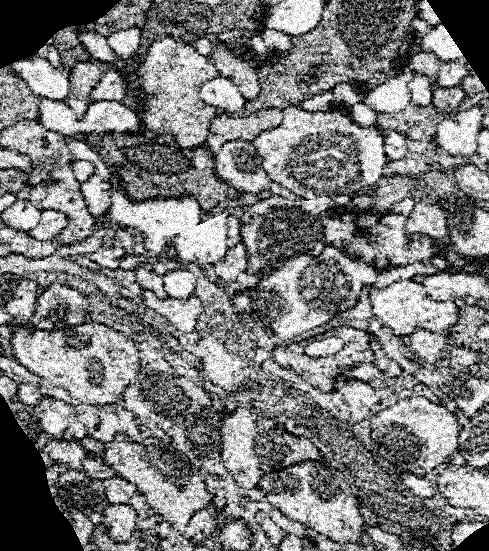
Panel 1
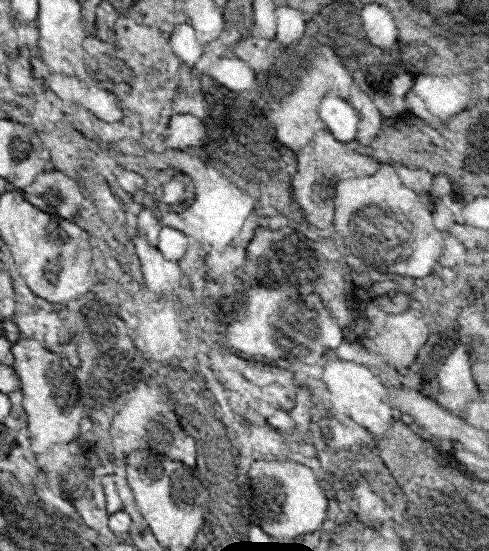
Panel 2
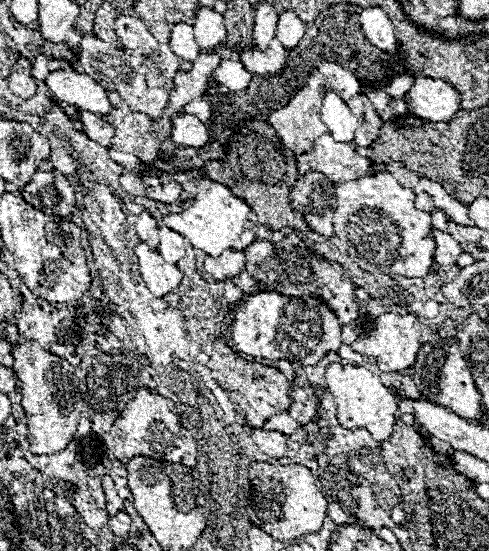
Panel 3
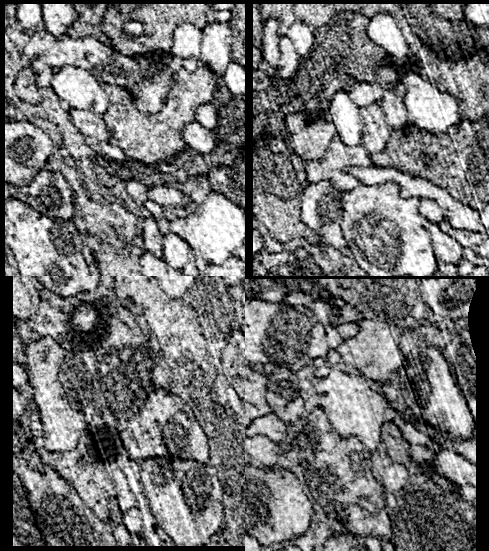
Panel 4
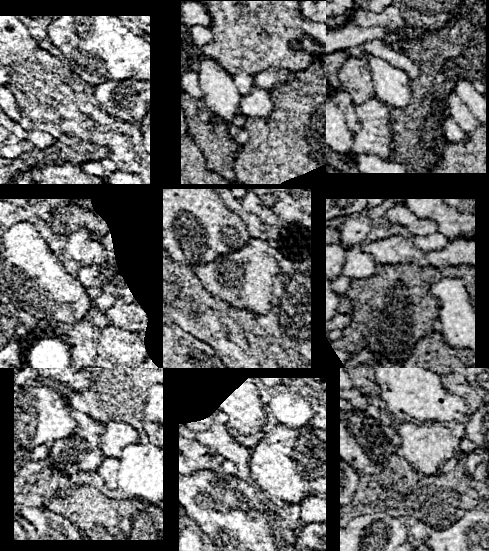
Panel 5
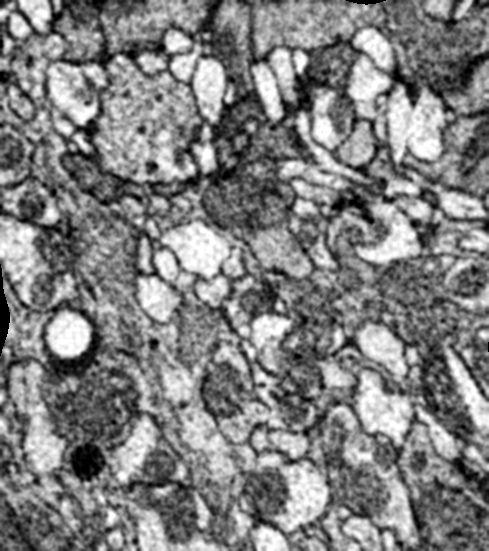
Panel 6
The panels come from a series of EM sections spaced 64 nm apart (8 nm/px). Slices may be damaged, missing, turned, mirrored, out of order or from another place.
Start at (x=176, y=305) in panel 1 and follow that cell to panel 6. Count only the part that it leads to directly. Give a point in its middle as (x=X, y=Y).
(x=160, y=301)

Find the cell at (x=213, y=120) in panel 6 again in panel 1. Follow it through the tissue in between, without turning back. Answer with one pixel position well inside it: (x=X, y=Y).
(x=42, y=79)

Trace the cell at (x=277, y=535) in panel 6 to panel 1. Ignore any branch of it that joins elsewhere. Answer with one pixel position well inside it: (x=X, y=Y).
(x=419, y=485)

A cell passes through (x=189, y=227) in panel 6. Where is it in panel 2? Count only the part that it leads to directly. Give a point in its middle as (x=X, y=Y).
(x=219, y=214)

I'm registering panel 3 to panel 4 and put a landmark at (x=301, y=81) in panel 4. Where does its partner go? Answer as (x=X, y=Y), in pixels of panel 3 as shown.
(x=293, y=78)

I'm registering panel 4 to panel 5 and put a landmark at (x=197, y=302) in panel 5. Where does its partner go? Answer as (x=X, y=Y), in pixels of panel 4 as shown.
(x=219, y=431)

